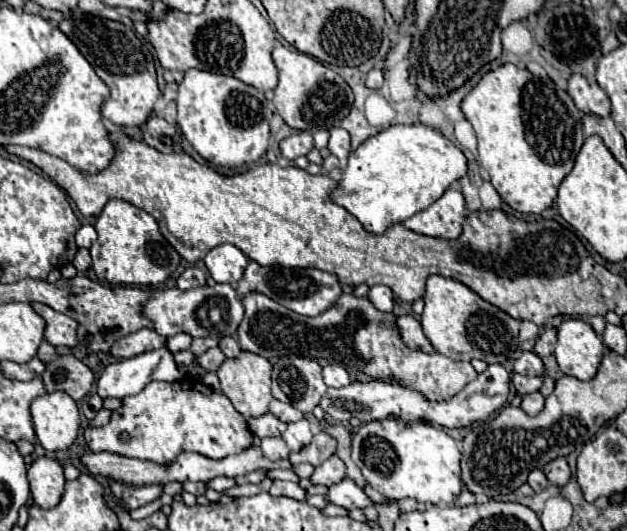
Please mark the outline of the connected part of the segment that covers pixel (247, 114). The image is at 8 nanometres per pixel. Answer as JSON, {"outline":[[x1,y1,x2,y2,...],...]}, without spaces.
{"outline":[[187,70,179,84,177,96,177,124,191,146,215,166,241,166,255,162,269,148,269,120,273,116,267,110,263,92,243,84,233,76,213,74,205,70]]}

